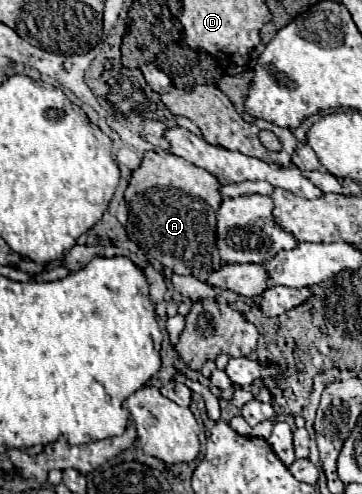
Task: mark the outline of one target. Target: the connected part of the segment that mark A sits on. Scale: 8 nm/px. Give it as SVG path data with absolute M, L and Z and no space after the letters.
M148 152L138 170L132 172L132 180L126 190L126 204L130 208L128 216L128 238L138 244L140 250L156 258L162 266L170 268L176 274L182 274L184 266L190 270L192 276L200 278L202 282L222 266L222 258L216 246L216 212L222 206L222 184L210 172L186 164L186 160L168 154L168 152Z

